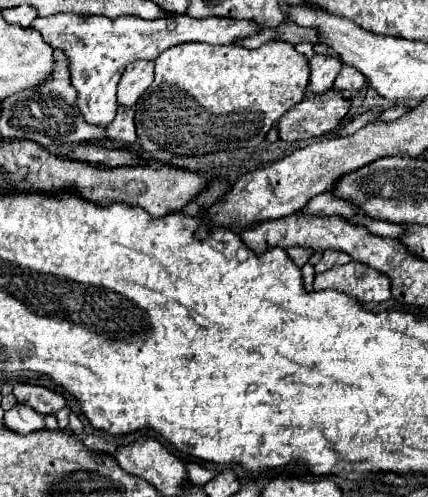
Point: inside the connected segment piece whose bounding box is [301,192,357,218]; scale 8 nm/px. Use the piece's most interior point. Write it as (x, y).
(325, 204)

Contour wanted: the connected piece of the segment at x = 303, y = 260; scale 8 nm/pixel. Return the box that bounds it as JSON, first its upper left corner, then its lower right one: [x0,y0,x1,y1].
[285,248,315,268]

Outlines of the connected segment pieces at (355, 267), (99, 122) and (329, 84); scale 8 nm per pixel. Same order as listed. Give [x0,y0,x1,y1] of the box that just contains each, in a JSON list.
[[315,262,391,302],[31,14,261,126],[309,54,341,94]]

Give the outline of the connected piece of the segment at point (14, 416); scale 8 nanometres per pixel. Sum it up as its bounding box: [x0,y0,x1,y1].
[5,404,45,434]

